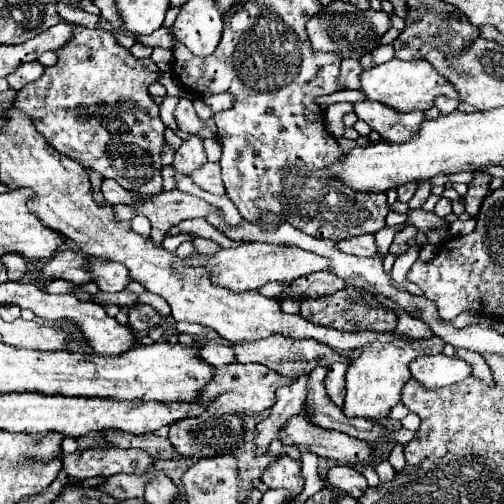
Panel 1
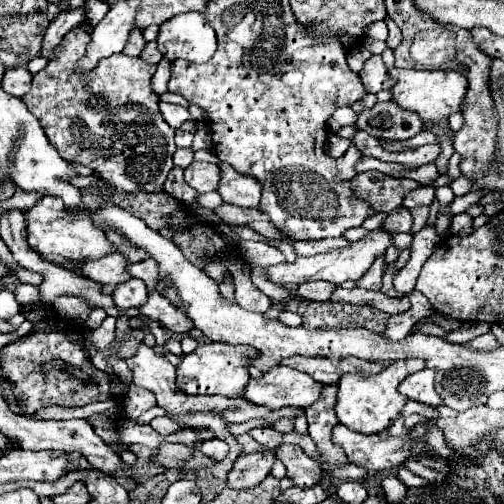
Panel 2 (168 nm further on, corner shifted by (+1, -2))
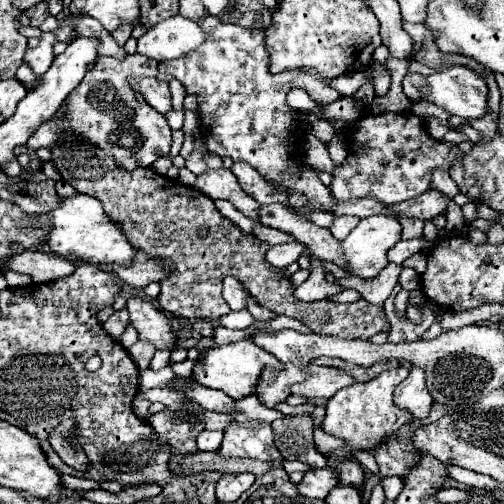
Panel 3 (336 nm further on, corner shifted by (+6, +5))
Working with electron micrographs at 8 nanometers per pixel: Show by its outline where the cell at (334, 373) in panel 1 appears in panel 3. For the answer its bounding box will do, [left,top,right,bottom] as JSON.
[336,460,364,492]

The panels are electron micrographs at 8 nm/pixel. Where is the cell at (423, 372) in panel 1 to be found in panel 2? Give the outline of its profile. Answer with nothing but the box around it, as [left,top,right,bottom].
[399,369,441,407]

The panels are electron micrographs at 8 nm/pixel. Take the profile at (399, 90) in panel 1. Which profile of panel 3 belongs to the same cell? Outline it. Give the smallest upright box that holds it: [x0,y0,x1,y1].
[428,66,488,118]

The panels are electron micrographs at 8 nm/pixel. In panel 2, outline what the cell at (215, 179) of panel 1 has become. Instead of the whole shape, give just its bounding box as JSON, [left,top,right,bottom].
[217,163,261,207]

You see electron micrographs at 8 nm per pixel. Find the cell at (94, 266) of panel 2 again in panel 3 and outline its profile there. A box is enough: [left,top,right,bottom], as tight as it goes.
[112,252,166,288]

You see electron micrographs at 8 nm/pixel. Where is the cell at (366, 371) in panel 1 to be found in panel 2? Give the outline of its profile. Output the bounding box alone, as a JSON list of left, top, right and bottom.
[335,359,425,435]

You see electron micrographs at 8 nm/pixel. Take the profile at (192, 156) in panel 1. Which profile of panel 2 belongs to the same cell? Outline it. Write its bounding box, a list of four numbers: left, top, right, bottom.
[185,161,219,193]

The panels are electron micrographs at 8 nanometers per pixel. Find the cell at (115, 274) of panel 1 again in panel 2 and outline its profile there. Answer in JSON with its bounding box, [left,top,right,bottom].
[111,277,147,309]

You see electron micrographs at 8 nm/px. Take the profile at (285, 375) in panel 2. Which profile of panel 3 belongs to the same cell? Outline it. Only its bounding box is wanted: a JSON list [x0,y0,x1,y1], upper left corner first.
[292,366,354,400]

